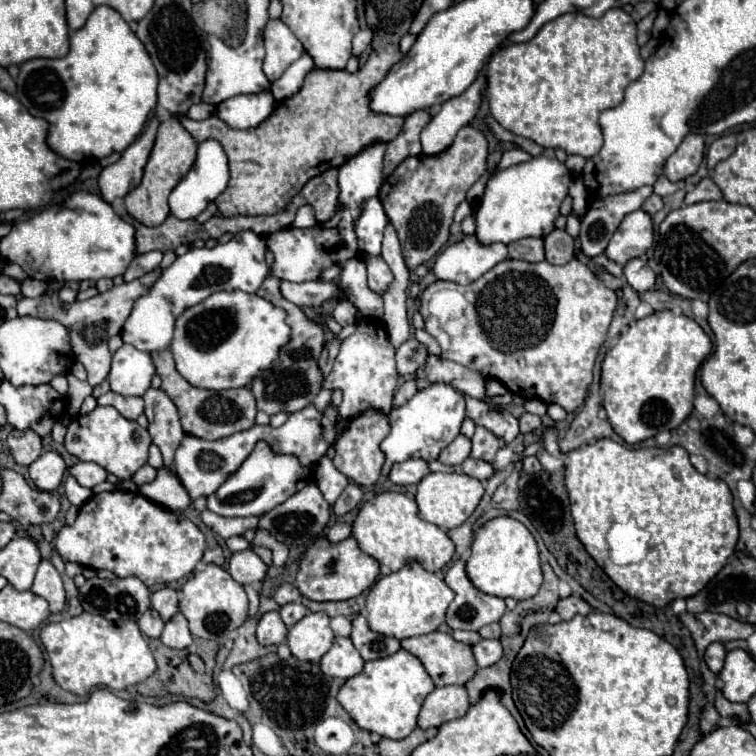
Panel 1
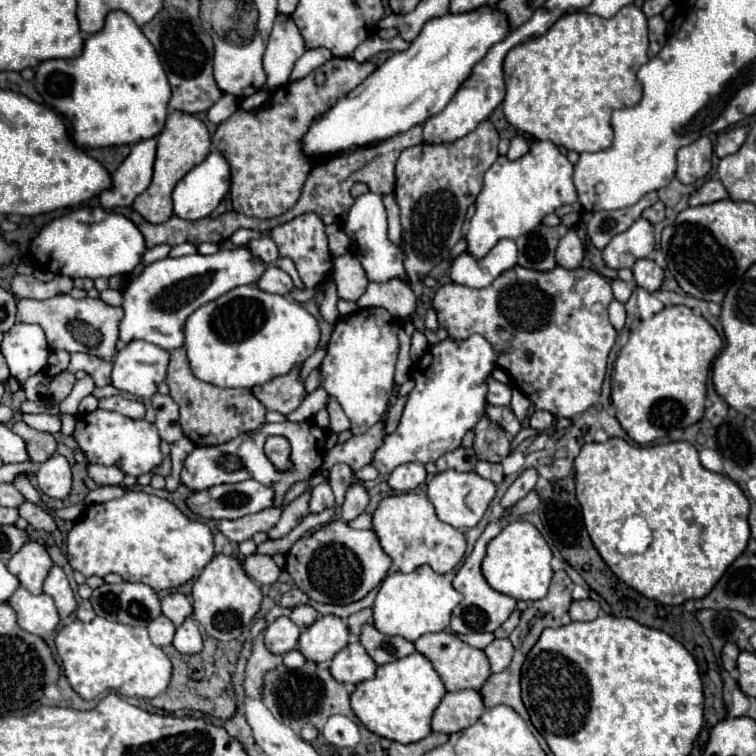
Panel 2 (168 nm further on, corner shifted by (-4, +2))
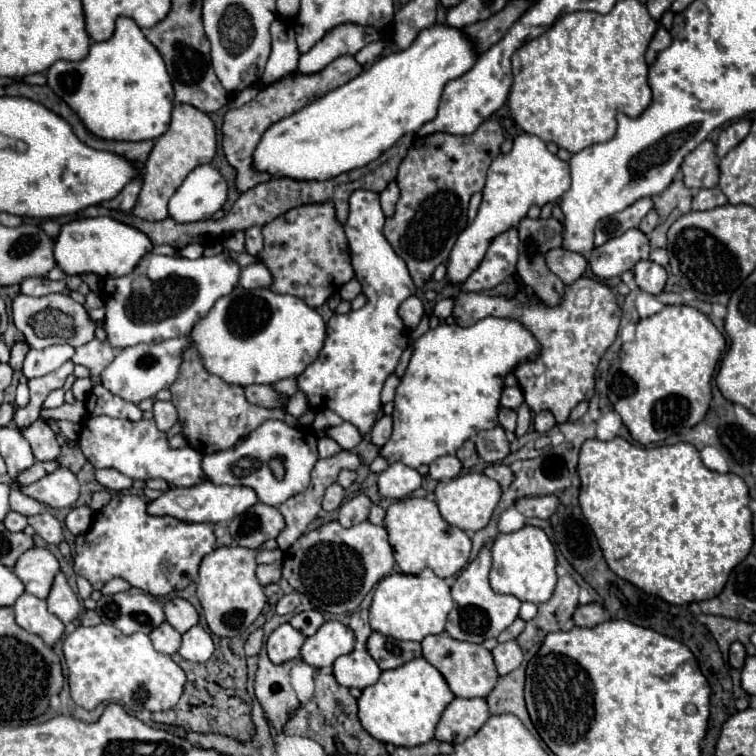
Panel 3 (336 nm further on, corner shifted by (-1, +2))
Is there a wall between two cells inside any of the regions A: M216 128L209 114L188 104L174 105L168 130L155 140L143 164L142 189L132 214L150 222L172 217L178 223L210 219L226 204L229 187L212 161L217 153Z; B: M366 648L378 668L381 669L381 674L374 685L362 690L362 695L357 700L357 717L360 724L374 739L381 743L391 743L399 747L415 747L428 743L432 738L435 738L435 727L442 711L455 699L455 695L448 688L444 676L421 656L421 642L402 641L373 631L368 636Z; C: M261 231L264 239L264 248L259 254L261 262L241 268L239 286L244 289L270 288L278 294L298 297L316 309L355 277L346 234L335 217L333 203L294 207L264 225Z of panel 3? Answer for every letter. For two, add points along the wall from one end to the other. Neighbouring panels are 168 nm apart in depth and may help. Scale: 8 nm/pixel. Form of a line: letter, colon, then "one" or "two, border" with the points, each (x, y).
A: two, border (211, 162), (198, 164), (181, 181), (167, 202), (169, 216)
B: two, border (420, 656), (412, 658), (408, 662), (404, 662), (394, 668), (381, 670)
C: two, border (261, 262), (264, 263), (273, 276), (270, 287)

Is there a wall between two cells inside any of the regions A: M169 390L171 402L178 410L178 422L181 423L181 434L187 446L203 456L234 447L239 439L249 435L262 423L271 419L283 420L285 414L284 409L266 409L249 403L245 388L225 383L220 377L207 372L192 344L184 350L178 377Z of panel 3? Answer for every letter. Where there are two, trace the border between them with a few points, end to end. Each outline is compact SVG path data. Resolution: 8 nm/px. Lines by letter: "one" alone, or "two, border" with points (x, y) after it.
A: one

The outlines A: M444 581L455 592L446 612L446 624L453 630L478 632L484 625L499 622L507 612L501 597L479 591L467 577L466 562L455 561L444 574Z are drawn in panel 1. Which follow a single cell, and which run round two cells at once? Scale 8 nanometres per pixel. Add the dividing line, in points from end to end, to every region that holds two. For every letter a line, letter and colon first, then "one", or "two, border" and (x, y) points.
A: one

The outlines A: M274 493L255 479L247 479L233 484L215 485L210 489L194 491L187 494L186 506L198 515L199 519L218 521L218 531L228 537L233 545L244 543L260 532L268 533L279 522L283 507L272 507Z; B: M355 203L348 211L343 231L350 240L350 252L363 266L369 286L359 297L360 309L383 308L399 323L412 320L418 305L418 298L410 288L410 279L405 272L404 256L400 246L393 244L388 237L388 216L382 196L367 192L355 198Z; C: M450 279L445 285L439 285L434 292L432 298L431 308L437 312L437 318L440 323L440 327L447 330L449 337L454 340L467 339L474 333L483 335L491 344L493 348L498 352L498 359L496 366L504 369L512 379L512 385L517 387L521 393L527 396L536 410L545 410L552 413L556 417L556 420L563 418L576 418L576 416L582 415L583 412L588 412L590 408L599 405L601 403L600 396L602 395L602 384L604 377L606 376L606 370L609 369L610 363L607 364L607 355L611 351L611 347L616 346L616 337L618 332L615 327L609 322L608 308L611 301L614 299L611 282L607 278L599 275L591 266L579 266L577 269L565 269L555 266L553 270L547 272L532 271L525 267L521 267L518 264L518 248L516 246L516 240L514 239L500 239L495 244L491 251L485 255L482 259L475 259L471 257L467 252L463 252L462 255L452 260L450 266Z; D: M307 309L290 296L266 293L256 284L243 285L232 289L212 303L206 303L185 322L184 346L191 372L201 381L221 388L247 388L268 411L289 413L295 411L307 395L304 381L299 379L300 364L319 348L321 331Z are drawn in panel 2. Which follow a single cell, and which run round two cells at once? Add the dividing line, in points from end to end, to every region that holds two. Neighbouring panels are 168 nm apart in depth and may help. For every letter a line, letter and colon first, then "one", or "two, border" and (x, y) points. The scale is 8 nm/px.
A: two, border (271, 506), (238, 518), (217, 520)
B: two, border (370, 282), (385, 282), (391, 278), (398, 278), (409, 284)
C: two, border (518, 264), (505, 270), (491, 284), (483, 288), (472, 288), (465, 284), (452, 282)
D: two, border (299, 366), (295, 365), (284, 374), (273, 377), (262, 384), (257, 384), (250, 389)

